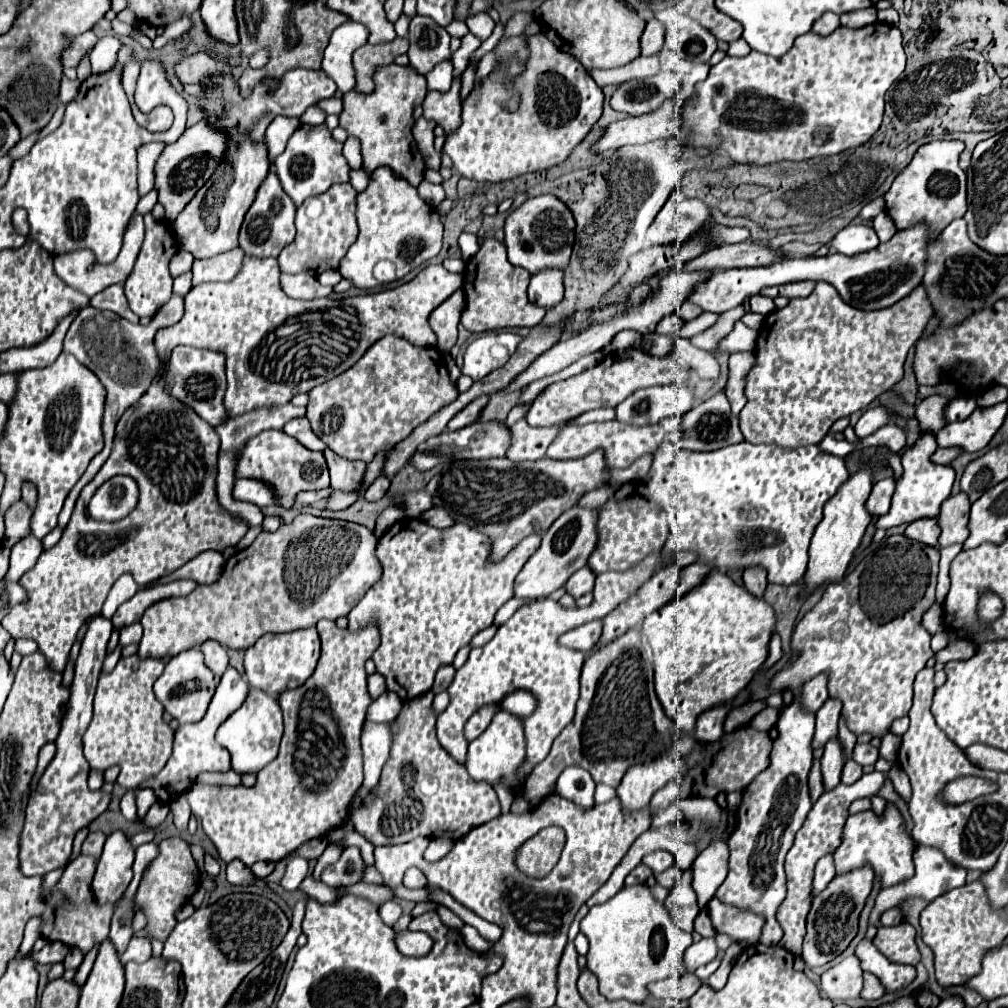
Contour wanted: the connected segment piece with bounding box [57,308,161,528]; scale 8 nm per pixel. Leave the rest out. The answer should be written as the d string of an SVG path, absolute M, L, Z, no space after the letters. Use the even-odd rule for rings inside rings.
M87 308L87 310L79 312L79 318L75 318L75 322L71 324L71 328L65 336L65 350L69 354L73 354L81 364L91 368L97 374L97 378L103 382L103 386L107 390L107 406L105 406L105 414L103 414L105 450L101 450L101 454L91 460L85 474L79 478L79 482L69 492L61 514L58 516L57 526L61 526L61 528L65 528L69 524L71 512L75 508L75 502L77 502L83 486L95 478L95 474L101 470L103 462L109 458L113 438L115 438L115 426L117 426L119 418L123 416L123 412L127 408L131 408L135 402L139 402L139 398L147 392L147 384L151 384L161 372L161 360L157 356L149 326L131 324L127 320L95 322L95 310L93 308Z

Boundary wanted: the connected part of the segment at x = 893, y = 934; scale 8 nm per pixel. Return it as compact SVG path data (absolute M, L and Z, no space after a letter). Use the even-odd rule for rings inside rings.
M901 922L899 926L893 926L893 928L879 926L877 936L873 938L873 944L891 962L915 966L921 960L921 954L915 944L915 928L907 922Z

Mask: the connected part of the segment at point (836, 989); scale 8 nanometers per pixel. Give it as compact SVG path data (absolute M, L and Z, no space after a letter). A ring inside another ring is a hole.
M855 956L845 958L841 964L821 974L821 990L831 1000L857 998L863 988L863 970Z

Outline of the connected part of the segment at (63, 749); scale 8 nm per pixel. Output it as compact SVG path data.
M101 614L93 616L93 620L87 624L87 634L83 638L75 662L75 680L71 684L69 712L63 722L61 734L55 740L57 754L51 760L51 764L45 768L43 776L39 778L37 788L31 792L25 808L25 828L21 834L21 854L19 854L21 872L25 876L47 874L49 870L57 870L68 864L76 833L106 811L111 802L111 794L103 790L89 790L87 786L89 762L83 756L83 742L81 742L83 732L91 722L95 682L107 654L107 642L111 630L113 630L111 620L103 618Z

